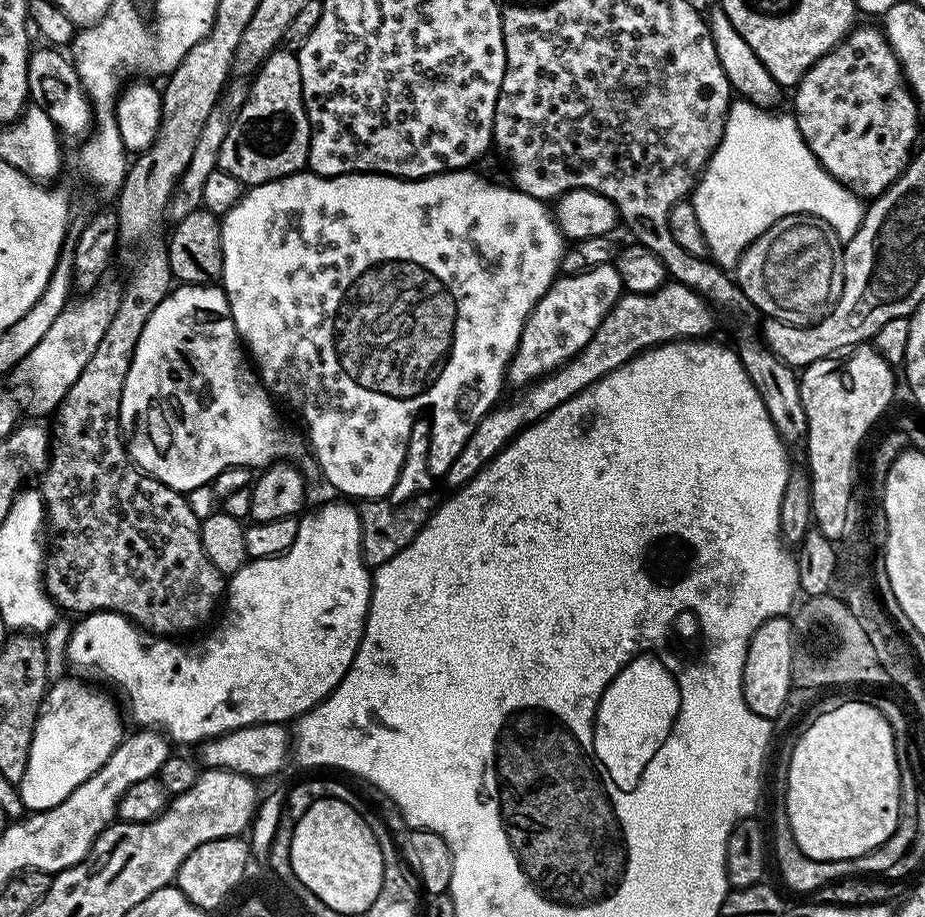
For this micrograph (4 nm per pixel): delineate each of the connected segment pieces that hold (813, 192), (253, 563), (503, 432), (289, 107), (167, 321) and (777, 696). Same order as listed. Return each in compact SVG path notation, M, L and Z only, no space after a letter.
M743 98L731 101L728 114L724 117L720 145L712 152L690 199L698 214L698 226L702 226L711 259L721 266L735 265L744 249L783 216L817 216L835 230L840 241L846 242L854 238L860 229L866 211L861 197L846 185L838 183L808 149L808 143L796 125L795 115L779 116L776 110L758 108Z
M340 503L344 504L324 504L313 516L301 515L298 534L292 545L281 556L271 556L265 560L249 559L248 563L242 565L238 571L231 573L226 584L226 603L219 617L220 625L205 638L204 644L175 644L177 641L172 638L154 638L153 633L133 624L127 616L117 612L89 612L81 619L84 621L73 630L72 637L68 640L68 660L72 663L73 670L76 671L73 673L85 682L100 682L96 680L108 679L110 683L117 684L128 699L128 708L132 711L133 718L137 720L136 724L145 729L162 729L164 735L176 744L178 742L196 746L216 736L238 730L242 726L266 722L283 724L303 716L305 712L316 707L320 701L325 700L342 682L346 670L350 670L360 640L364 636L364 623L368 620L368 603L372 601L373 573L364 562L360 514L355 507L351 508L348 505L351 503Z
M665 282L657 292L648 296L625 291L616 299L606 318L602 318L594 338L590 338L590 342L582 346L574 359L560 365L548 375L533 380L523 390L517 391L520 393L513 400L505 399L497 403L491 412L481 418L470 438L466 438L462 454L458 454L458 458L454 458L450 466L446 477L449 489L455 490L467 484L503 450L505 444L515 440L525 428L537 424L543 416L548 416L555 408L562 406L562 402L574 398L574 394L598 382L606 374L618 370L618 366L630 362L641 352L657 348L660 344L670 344L674 340L711 337L712 327L716 324L715 315L717 313L703 295L685 284Z
M285 50L272 52L256 69L254 79L216 156L219 171L238 178L244 186L280 180L301 171L308 162L310 129L304 109L299 55Z
M180 284L173 287L165 300L158 302L158 306L154 310L154 314L150 314L146 326L142 326L142 334L136 343L136 349L132 355L122 390L120 431L124 438L128 456L136 463L140 471L146 473L147 476L153 476L155 480L170 486L174 490L187 494L193 492L198 486L211 484L215 476L222 474L222 470L227 468L263 470L281 459L280 448L286 447L287 444L292 448L299 446L300 440L298 437L292 436L289 440L284 437L284 424L280 421L279 414L272 409L271 402L273 403L268 389L265 388L255 367L250 363L240 335L236 333L223 287L213 286L212 284Z
M775 616L764 620L748 643L746 662L744 663L744 697L754 710L754 714L775 721L782 710L786 698L794 690L792 682L792 663L796 645L792 630L792 620L788 616Z

